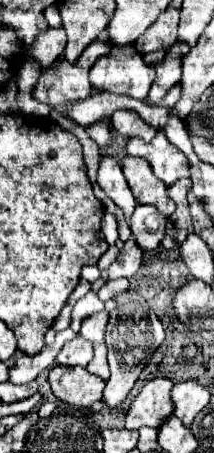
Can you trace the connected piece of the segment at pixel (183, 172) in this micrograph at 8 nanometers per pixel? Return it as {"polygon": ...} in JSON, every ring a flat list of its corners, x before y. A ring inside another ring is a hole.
{"polygon":[[160,130,150,144,140,142,138,138,130,138,126,146,128,156,138,156,144,158,150,166,152,172,170,188,176,180,188,178,190,176,190,164,186,156,168,142,164,132]]}

